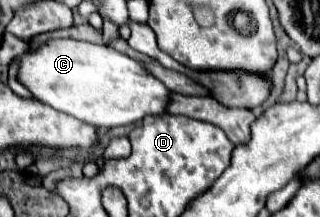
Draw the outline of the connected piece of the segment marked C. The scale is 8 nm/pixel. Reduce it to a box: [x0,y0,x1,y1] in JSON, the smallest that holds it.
[17,39,171,129]

